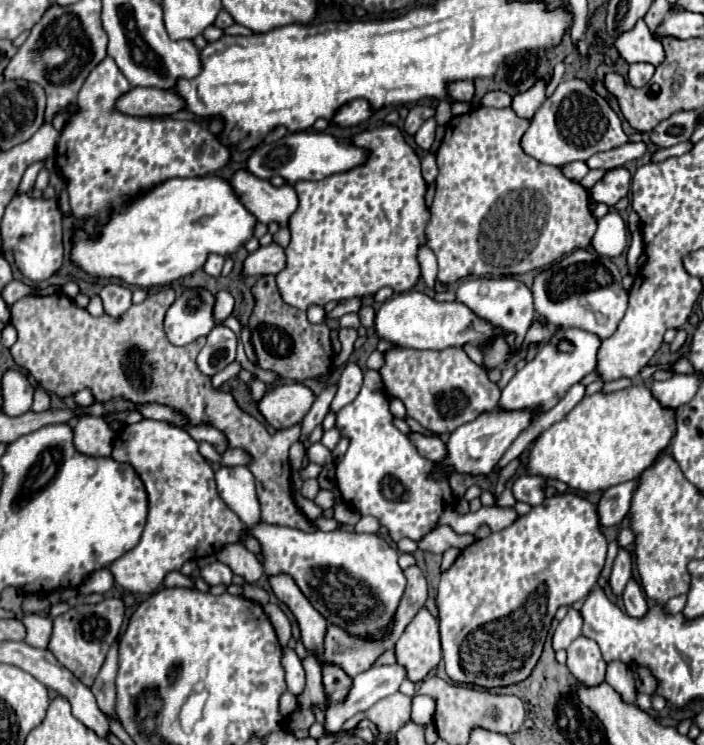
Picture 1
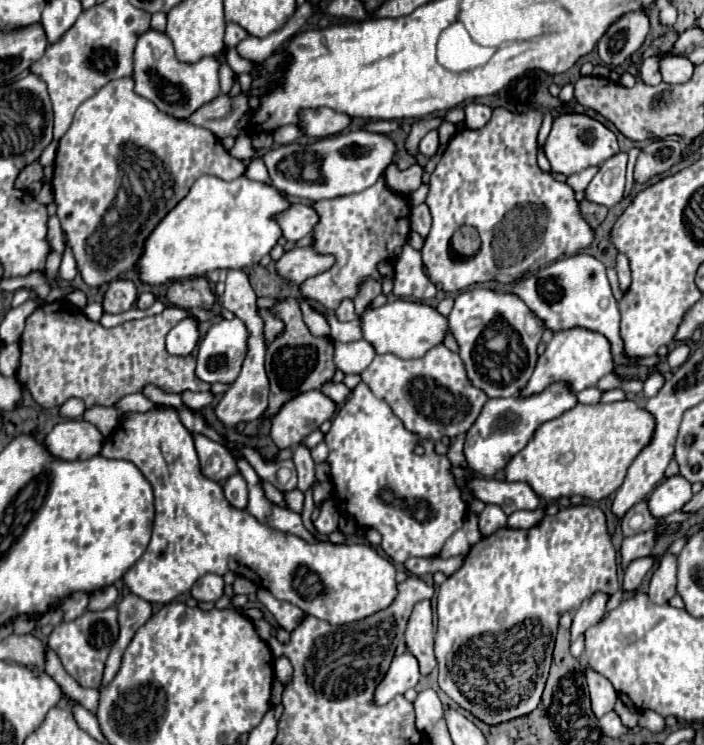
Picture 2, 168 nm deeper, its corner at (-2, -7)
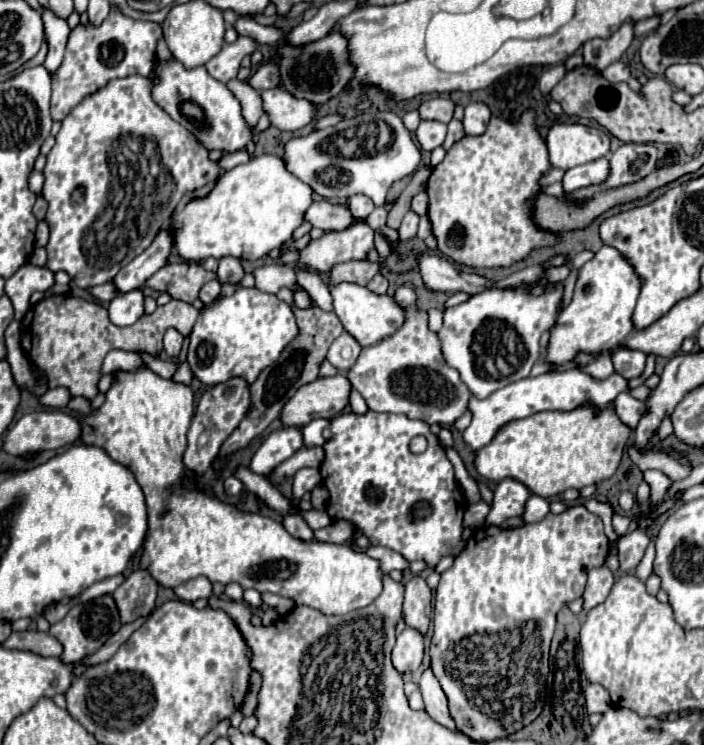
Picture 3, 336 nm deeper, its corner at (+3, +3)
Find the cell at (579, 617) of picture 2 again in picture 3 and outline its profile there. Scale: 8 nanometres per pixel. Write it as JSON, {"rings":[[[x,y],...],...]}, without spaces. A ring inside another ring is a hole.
{"rings":[[[603,564],[599,568],[593,568],[589,572],[589,580],[587,580],[587,588],[585,588],[585,610],[591,610],[595,608],[597,604],[605,602],[605,598],[609,596],[611,592],[611,586],[615,584],[615,578],[613,578],[613,572]]]}

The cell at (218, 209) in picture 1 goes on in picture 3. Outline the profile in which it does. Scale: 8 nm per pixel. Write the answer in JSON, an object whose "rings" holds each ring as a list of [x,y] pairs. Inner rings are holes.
{"rings":[[[261,154],[243,166],[221,174],[215,188],[205,198],[189,200],[171,218],[175,248],[183,260],[201,262],[209,256],[235,256],[239,260],[259,260],[273,248],[287,242],[305,220],[305,210],[313,204],[313,188],[295,178],[281,156]]]}

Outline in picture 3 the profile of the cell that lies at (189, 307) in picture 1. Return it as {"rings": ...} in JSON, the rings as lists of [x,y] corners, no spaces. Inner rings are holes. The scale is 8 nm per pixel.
{"rings":[[[169,328],[165,332],[165,338],[163,338],[163,348],[165,348],[167,356],[177,358],[181,352],[181,346],[183,346],[183,336],[175,328]]]}

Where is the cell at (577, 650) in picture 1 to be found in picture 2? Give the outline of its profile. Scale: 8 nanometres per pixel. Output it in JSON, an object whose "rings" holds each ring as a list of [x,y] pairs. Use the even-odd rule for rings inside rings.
{"rings":[[[588,664],[584,666],[584,676],[586,676],[588,690],[590,690],[592,712],[596,714],[596,718],[602,718],[606,712],[614,708],[618,692],[614,692],[610,680],[606,680],[604,676],[598,676],[598,672],[594,672]]]}

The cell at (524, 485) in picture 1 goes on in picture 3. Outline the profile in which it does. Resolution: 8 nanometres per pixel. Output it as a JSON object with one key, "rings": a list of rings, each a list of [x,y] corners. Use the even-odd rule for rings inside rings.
{"rings":[[[503,480],[495,486],[493,492],[493,508],[485,518],[487,526],[499,526],[505,518],[521,516],[525,512],[525,502],[531,492],[517,480]]]}

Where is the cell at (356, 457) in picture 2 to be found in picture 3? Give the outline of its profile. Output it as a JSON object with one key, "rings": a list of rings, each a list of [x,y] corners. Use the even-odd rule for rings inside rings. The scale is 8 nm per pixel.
{"rings":[[[369,410],[365,416],[353,412],[343,412],[335,416],[325,430],[325,460],[321,464],[321,478],[329,490],[327,514],[331,520],[347,520],[361,534],[369,538],[371,546],[387,546],[399,552],[407,562],[423,560],[429,570],[437,566],[443,556],[457,556],[465,548],[463,542],[463,512],[467,500],[455,484],[453,464],[449,462],[445,448],[439,444],[437,436],[431,434],[429,424],[421,420],[411,420],[405,414],[379,414]],[[415,436],[427,438],[427,450],[423,454],[413,454],[409,442]]]}

